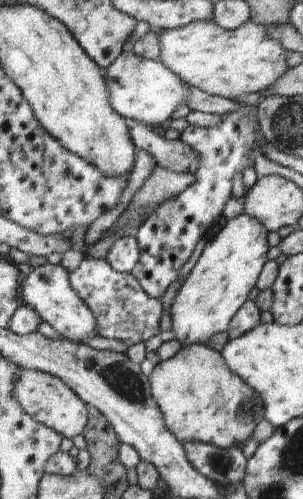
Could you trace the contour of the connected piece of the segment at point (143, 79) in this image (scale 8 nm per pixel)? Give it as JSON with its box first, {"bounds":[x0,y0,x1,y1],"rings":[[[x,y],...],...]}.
{"bounds":[106,51,191,125],"rings":[[[126,51],[106,71],[115,109],[129,121],[141,121],[147,125],[161,125],[175,115],[175,111],[187,105],[191,90],[163,60],[145,59],[134,51]]]}

